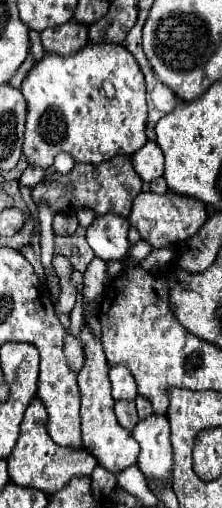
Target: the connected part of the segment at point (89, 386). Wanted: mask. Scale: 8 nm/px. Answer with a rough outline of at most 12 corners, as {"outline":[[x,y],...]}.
{"outline":[[88,323],[78,373],[82,439],[112,473],[136,465],[140,447],[120,427],[104,345]]}

